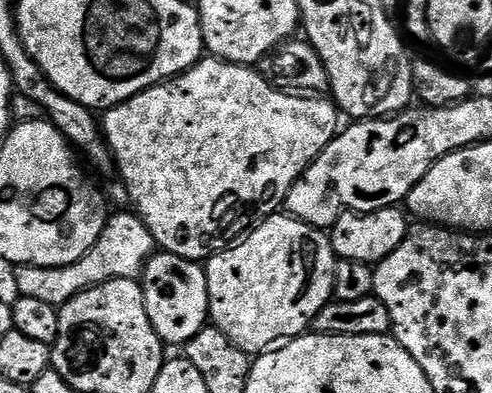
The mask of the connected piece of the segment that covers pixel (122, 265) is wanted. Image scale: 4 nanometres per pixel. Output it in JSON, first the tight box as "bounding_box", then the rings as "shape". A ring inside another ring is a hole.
{"bounding_box":[16,212,156,307],"shape":[[[137,212],[118,213],[109,218],[96,243],[76,263],[64,267],[36,267],[19,265],[16,268],[16,287],[19,294],[28,299],[40,299],[59,307],[66,305],[73,297],[80,295],[92,285],[102,285],[106,281],[141,278],[146,264],[156,252],[152,231],[142,222]]]}

